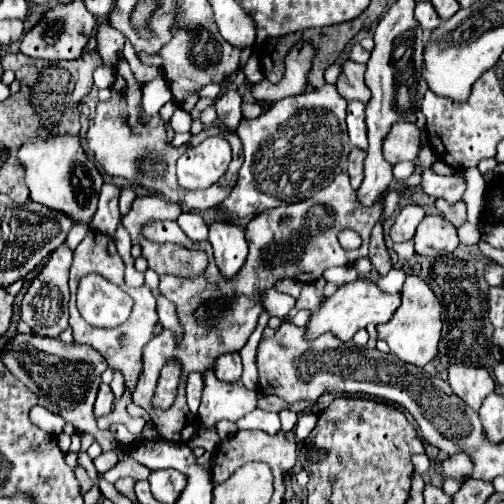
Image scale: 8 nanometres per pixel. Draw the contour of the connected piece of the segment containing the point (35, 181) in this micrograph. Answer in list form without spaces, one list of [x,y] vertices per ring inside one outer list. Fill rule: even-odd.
[[[50,135],[46,139],[30,139],[26,141],[20,149],[18,149],[18,163],[24,167],[24,183],[30,189],[30,199],[36,203],[42,203],[50,209],[56,211],[64,211],[66,215],[78,219],[80,223],[88,223],[90,217],[96,211],[98,205],[98,195],[100,195],[100,187],[102,187],[102,175],[96,169],[94,161],[88,159],[88,155],[84,153],[82,145],[80,145],[80,137],[78,135]]]

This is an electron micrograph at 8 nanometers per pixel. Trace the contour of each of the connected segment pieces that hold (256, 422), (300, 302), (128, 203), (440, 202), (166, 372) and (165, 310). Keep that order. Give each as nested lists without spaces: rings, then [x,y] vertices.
[[[254,409],[250,415],[242,417],[236,425],[238,425],[238,429],[258,429],[269,434],[276,434],[281,430],[278,413],[268,413],[268,411],[262,411],[262,409]]]
[[[305,284],[302,288],[300,296],[296,300],[296,305],[289,312],[287,318],[292,318],[300,309],[314,311],[320,304],[320,296],[314,284]]]
[[[122,185],[122,187],[120,187],[120,213],[122,213],[122,215],[126,215],[126,213],[130,211],[134,199],[136,199],[134,189],[132,189],[130,185]]]
[[[436,199],[436,209],[440,211],[440,215],[444,219],[454,223],[456,227],[462,227],[464,221],[466,221],[466,205],[464,205],[464,201],[458,201],[458,203],[450,205],[444,199]]]
[[[168,359],[160,371],[156,393],[152,397],[152,407],[166,411],[166,407],[174,403],[180,375],[182,375],[182,363],[178,363],[178,359]]]
[[[163,295],[156,298],[156,304],[158,317],[160,317],[162,325],[164,325],[166,329],[174,331],[174,333],[178,335],[178,339],[180,339],[180,337],[182,337],[182,327],[180,327],[180,323],[178,323],[178,317],[176,317],[176,309],[174,309],[174,305],[172,305],[172,303],[170,303],[170,301],[168,301]]]

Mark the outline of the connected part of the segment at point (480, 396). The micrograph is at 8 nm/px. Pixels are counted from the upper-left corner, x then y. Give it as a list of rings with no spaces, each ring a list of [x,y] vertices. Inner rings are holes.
[[[450,365],[448,369],[448,381],[454,389],[454,393],[470,405],[474,411],[480,409],[486,395],[494,391],[494,379],[492,375],[482,367],[466,367],[466,365]]]

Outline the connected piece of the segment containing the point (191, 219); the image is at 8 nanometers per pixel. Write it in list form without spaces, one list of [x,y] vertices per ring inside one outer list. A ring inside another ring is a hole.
[[[183,212],[177,219],[177,223],[193,241],[202,241],[208,238],[208,227],[198,212]]]

